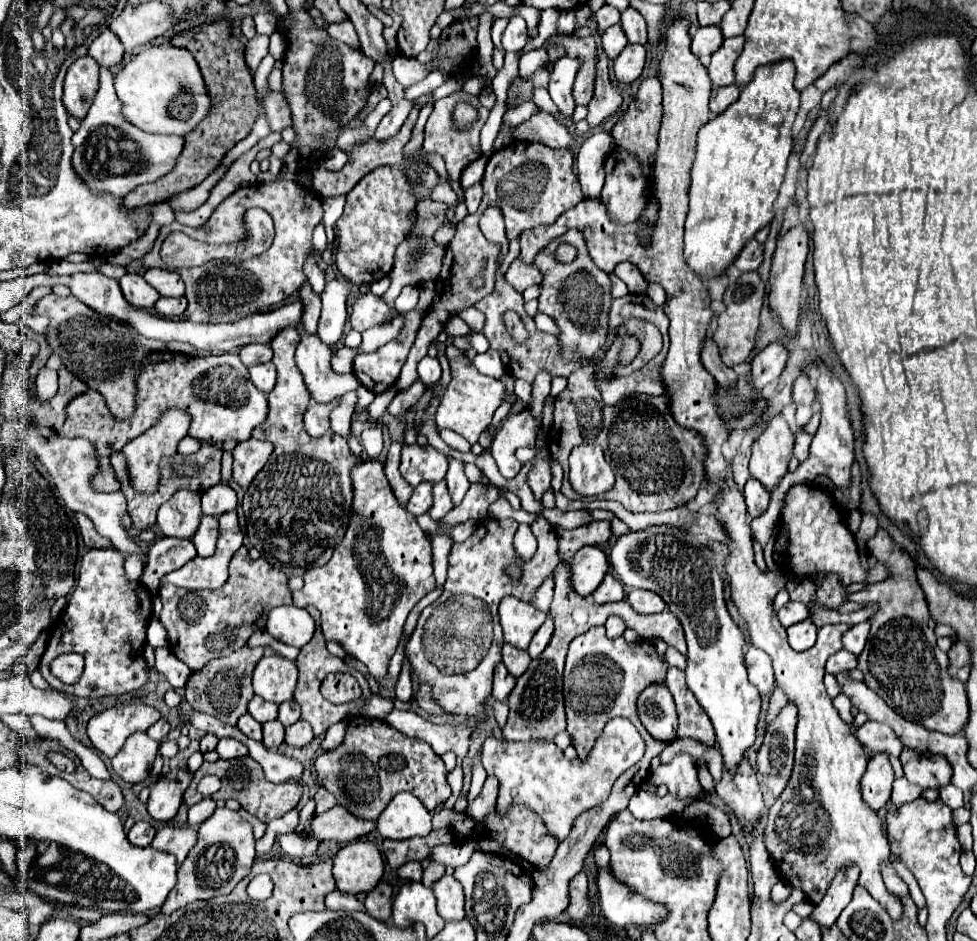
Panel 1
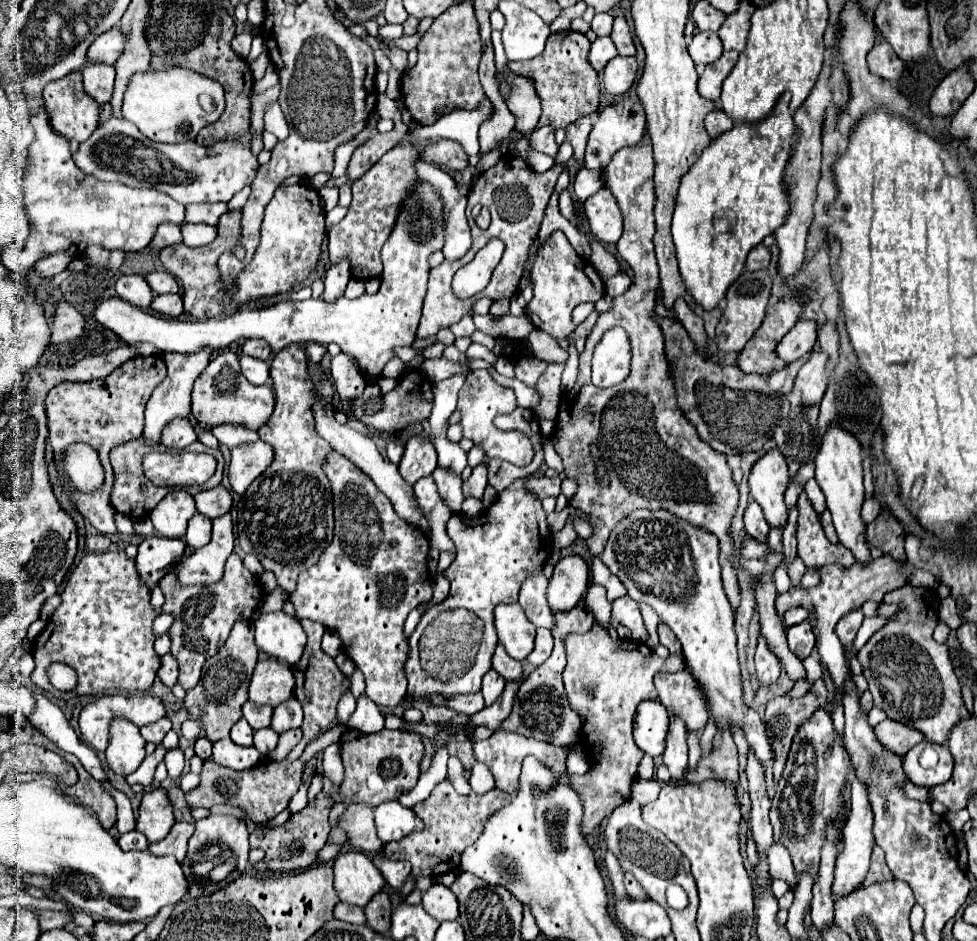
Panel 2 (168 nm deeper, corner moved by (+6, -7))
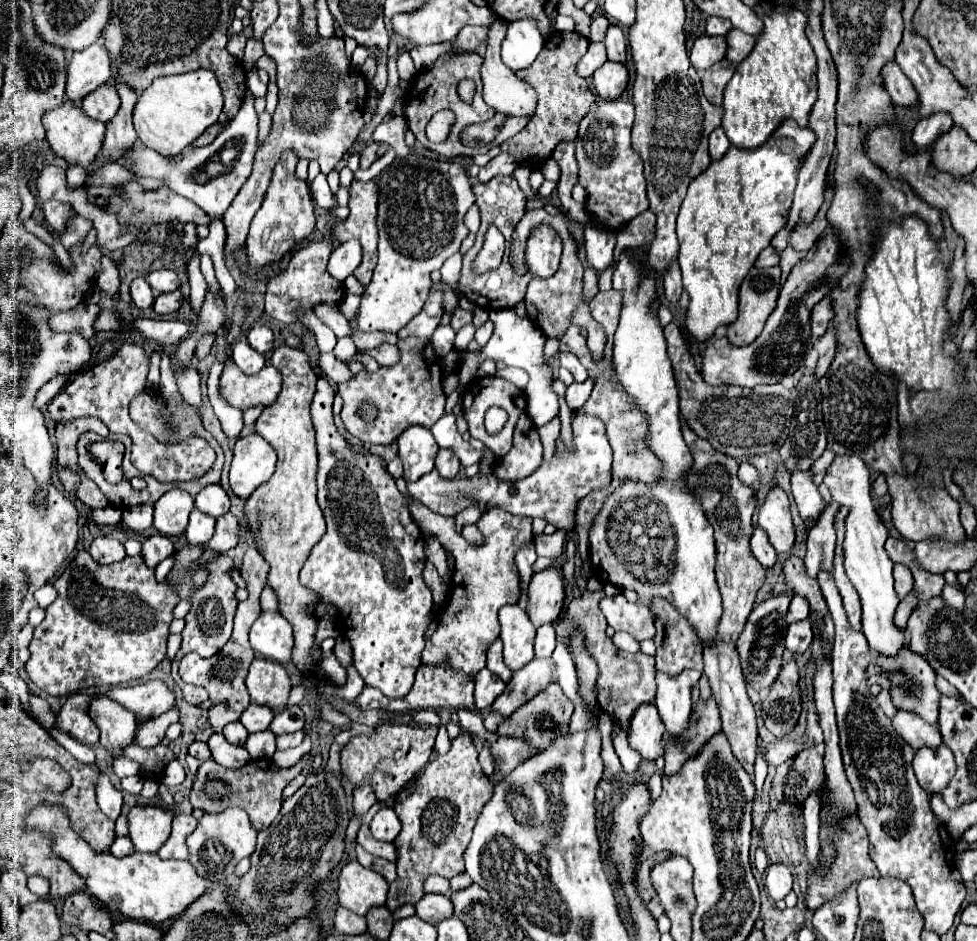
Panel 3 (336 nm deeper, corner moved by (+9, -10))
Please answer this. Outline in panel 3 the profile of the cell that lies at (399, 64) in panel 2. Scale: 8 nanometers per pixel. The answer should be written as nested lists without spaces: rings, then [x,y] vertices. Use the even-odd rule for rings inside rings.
[[[447,41],[440,44],[432,44],[428,46],[419,46],[413,48],[409,53],[414,62],[415,68],[421,73],[423,70],[428,70],[434,65],[434,61],[438,57],[451,50],[453,43]]]

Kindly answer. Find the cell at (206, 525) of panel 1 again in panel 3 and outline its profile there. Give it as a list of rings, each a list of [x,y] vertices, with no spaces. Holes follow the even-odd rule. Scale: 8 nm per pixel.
[[[194,509],[194,511],[190,513],[190,523],[188,523],[186,533],[184,533],[186,539],[188,539],[188,543],[198,545],[198,547],[206,545],[206,543],[212,539],[214,523],[216,523],[214,517],[204,515],[204,513],[200,513],[198,509]]]

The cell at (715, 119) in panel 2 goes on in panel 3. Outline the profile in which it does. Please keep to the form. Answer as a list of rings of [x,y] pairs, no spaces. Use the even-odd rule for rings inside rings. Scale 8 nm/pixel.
[[[722,127],[714,129],[710,133],[710,157],[712,159],[720,159],[728,151],[728,147],[730,147],[730,141],[728,141],[724,129]]]

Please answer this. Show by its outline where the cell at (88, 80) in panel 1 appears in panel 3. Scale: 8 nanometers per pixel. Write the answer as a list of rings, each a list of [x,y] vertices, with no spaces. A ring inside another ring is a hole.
[[[64,99],[64,103],[60,103],[58,107],[52,107],[52,111],[46,111],[42,117],[42,123],[44,123],[46,139],[48,139],[50,147],[54,149],[56,155],[64,157],[68,163],[88,167],[102,147],[104,123],[88,117],[82,111],[82,107],[78,103],[72,103],[70,99]]]

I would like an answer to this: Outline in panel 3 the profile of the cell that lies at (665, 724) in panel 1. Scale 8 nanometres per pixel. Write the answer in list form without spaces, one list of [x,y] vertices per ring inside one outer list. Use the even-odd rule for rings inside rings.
[[[654,703],[640,705],[630,719],[628,743],[644,759],[658,759],[664,755],[664,723]]]

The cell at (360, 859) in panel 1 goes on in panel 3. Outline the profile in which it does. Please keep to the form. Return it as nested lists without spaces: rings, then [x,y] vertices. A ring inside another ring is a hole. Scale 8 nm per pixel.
[[[350,861],[338,875],[338,901],[342,907],[356,915],[366,915],[374,905],[384,905],[388,883],[376,871],[362,867],[358,861]]]

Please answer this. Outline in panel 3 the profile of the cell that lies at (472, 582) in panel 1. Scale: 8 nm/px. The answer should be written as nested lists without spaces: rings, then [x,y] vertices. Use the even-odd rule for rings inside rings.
[[[406,495],[404,501],[416,525],[424,533],[432,533],[454,557],[454,573],[450,577],[452,593],[448,603],[438,609],[438,615],[432,617],[426,629],[422,665],[450,665],[452,669],[462,671],[468,679],[474,681],[476,673],[486,667],[488,647],[500,635],[498,609],[502,605],[516,604],[516,599],[520,597],[520,581],[514,557],[522,547],[534,545],[532,519],[510,515],[500,507],[492,507],[476,523],[478,531],[482,533],[482,543],[474,545],[456,531],[456,517],[438,515],[416,501],[412,495]]]

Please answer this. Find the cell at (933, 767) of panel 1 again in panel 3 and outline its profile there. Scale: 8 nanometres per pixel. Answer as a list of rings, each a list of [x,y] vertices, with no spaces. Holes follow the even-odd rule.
[[[924,747],[916,751],[912,761],[920,787],[928,793],[940,793],[956,771],[954,755],[948,747]]]

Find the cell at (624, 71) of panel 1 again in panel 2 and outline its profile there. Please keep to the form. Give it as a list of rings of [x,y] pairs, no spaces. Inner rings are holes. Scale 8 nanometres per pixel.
[[[615,56],[603,68],[603,86],[609,94],[625,94],[631,88],[635,74],[637,74],[635,58]]]

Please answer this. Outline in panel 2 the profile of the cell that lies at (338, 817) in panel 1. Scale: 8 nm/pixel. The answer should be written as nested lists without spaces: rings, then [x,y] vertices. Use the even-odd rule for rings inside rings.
[[[349,804],[347,814],[341,818],[341,828],[349,832],[349,844],[361,848],[363,852],[383,852],[383,842],[379,840],[373,824],[373,808],[367,804]]]

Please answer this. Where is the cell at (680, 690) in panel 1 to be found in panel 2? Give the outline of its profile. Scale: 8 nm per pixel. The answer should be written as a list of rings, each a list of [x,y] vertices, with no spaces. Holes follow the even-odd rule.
[[[675,672],[655,674],[655,686],[659,692],[659,700],[663,702],[669,712],[677,714],[687,730],[703,730],[709,718],[707,700],[703,700],[703,692],[699,692],[699,684],[691,672]]]

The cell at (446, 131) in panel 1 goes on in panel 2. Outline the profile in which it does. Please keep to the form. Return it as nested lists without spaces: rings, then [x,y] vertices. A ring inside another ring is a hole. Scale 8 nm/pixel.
[[[445,138],[429,142],[423,148],[421,158],[425,162],[437,162],[437,164],[449,166],[453,170],[463,170],[467,166],[467,154],[465,154],[465,150],[457,142],[445,140]]]

